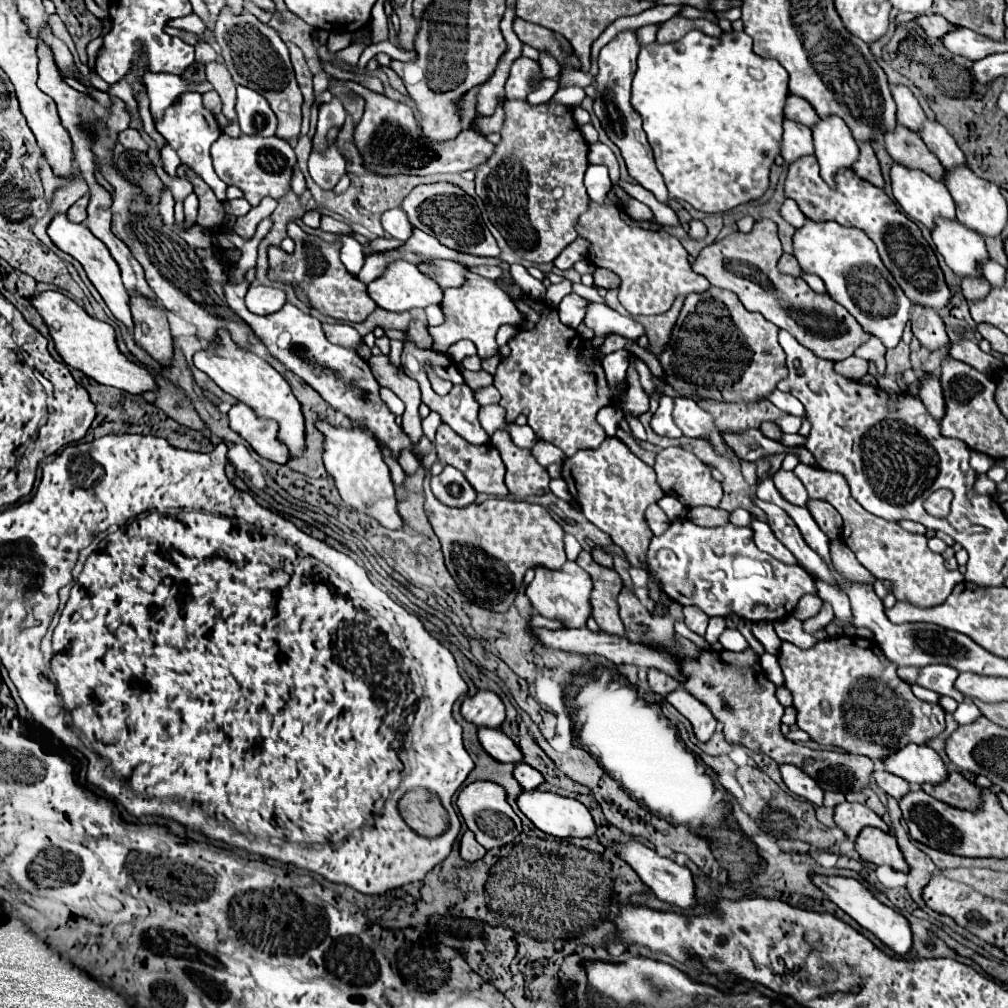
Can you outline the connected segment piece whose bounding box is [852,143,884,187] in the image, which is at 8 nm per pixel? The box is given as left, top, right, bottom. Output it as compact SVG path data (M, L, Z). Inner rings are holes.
M860 143L860 159L858 163L854 163L854 173L866 181L870 181L872 185L876 187L884 187L884 177L882 177L882 169L880 169L880 163L874 155L874 149L872 145L868 143Z

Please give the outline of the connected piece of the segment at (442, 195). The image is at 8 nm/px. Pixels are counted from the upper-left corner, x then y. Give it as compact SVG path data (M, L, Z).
M430 183L430 185L414 187L412 193L402 201L402 209L406 211L408 221L414 227L438 237L438 241L444 243L446 247L452 247L456 251L466 251L470 255L482 255L482 257L500 255L496 239L484 225L474 197L470 197L462 187L454 183Z

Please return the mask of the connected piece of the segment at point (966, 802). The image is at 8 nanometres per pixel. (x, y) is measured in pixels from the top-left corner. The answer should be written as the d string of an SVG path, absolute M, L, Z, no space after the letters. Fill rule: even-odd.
M950 769L950 779L942 785L922 785L922 789L928 795L934 795L936 799L942 799L948 805L954 805L958 809L970 809L970 811L978 811L978 807L982 807L982 787L970 783L968 779L964 779L960 773Z

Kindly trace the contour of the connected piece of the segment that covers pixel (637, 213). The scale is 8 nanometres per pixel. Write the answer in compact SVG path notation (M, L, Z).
M630 199L626 205L624 205L624 211L636 219L636 221L652 221L652 211L648 205L636 201L636 199Z

